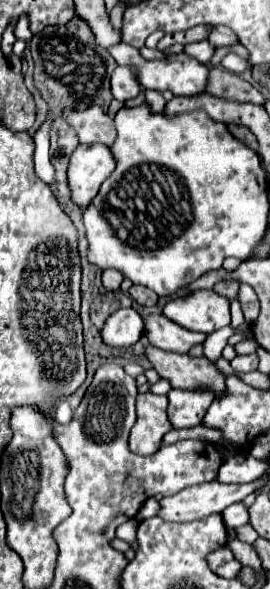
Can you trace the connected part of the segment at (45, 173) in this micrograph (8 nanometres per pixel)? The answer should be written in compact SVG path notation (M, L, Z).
M42 123L42 127L34 135L34 141L36 141L36 153L34 153L36 175L42 181L52 183L54 181L54 167L52 167L50 157L48 157L48 145L50 145L50 141L48 141L48 123Z

